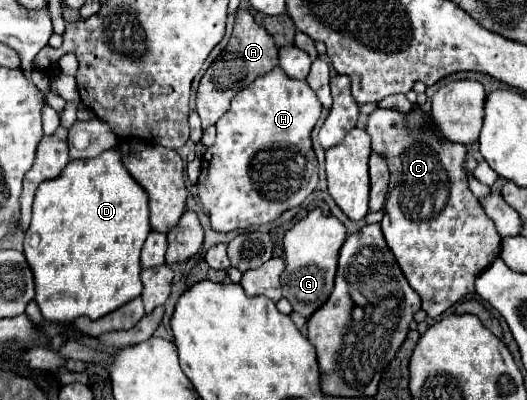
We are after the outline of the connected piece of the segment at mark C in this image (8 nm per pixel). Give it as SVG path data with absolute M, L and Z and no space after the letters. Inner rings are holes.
M377 107L369 117L367 133L371 135L373 151L385 157L391 169L389 193L383 205L385 217L381 221L383 237L409 285L419 293L423 311L427 311L429 317L439 317L461 297L475 291L473 283L477 275L501 253L501 237L495 229L495 223L487 217L479 199L469 189L469 177L465 169L467 149L461 143L443 139L435 129L429 129L429 125L421 125L421 129L409 129L403 111L395 109Z

